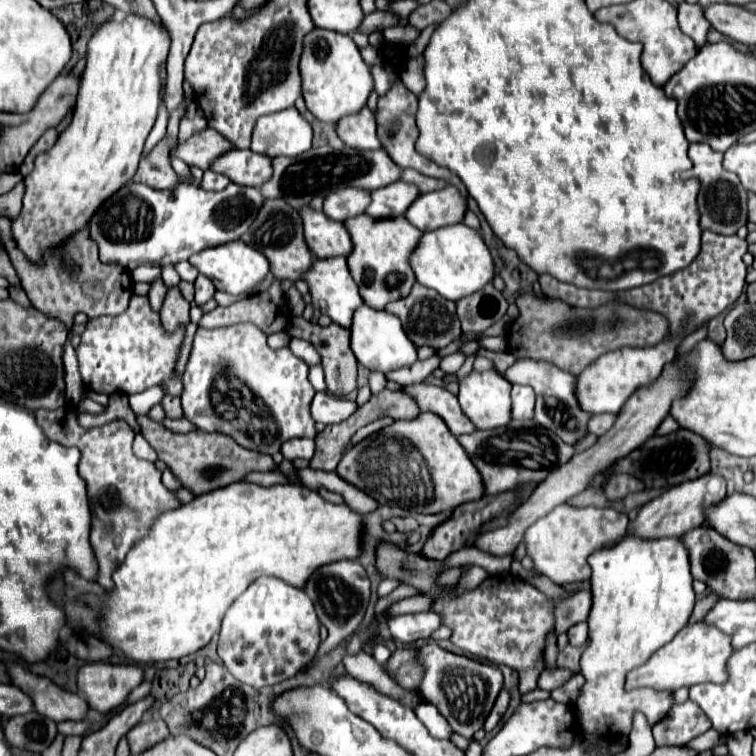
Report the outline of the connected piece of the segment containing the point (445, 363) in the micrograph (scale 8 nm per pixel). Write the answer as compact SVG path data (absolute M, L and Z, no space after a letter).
M457 351L443 358L439 366L446 373L456 373L465 362L465 356L462 352Z

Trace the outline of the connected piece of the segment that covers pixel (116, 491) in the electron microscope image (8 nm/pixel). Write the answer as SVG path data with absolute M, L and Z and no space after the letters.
M61 406L57 410L35 410L35 418L39 426L43 426L49 440L57 440L63 446L77 446L81 450L79 474L87 482L93 512L91 548L99 564L97 584L109 590L113 588L111 574L115 566L121 564L131 544L145 534L155 516L177 508L179 502L175 500L173 492L161 484L161 472L155 468L155 464L133 454L135 432L127 422L115 420L111 424L85 428L79 424L79 414L71 406Z

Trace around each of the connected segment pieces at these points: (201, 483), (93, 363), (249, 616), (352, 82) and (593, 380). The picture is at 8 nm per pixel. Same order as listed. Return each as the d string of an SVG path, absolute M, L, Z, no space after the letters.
M137 414L137 424L141 426L141 432L147 438L147 442L157 450L159 458L177 476L181 486L187 488L193 496L207 494L211 490L229 486L233 482L241 482L249 472L271 472L277 468L271 456L249 452L249 448L241 448L239 444L235 444L235 440L229 434L201 432L201 430L179 434L151 420L147 414Z
M133 294L129 308L119 316L99 316L87 322L81 334L81 344L75 348L79 374L87 388L99 394L137 394L145 388L157 386L169 380L169 394L181 394L181 380L173 378L179 346L183 342L183 330L167 334L161 326L159 314L149 308L147 296Z
M261 576L227 610L217 652L237 680L261 688L295 676L315 658L317 648L319 620L309 596L279 578Z
M315 28L305 36L305 48L301 54L301 78L303 78L303 98L309 112L329 124L345 116L353 116L367 106L369 94L375 90L371 68L361 58L359 48L347 34L337 34L333 30Z
M671 340L651 348L619 348L617 352L607 352L605 356L597 358L593 364L589 364L589 368L585 368L577 376L577 398L581 408L593 414L599 412L617 414L637 388L649 386L657 380L657 376L663 370L663 364L675 358L675 348L677 340Z

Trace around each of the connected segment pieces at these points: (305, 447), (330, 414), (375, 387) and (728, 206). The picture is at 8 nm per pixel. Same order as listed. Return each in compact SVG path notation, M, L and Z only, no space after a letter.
M293 438L281 446L281 454L287 460L293 460L293 458L307 458L309 460L313 456L313 450L315 450L313 438Z
M317 392L311 402L311 416L315 422L337 424L349 418L357 410L357 404L345 398L337 398L327 392Z
M371 372L369 386L371 386L371 394L373 394L373 396L379 394L379 392L383 392L385 386L387 386L387 378L385 378L385 374L381 374L381 372Z
M691 144L689 158L693 162L693 176L701 180L701 190L697 196L699 214L701 214L701 228L713 230L717 234L735 234L741 224L747 224L747 190L741 186L737 174L727 172L721 166L723 154L713 152L709 144Z

